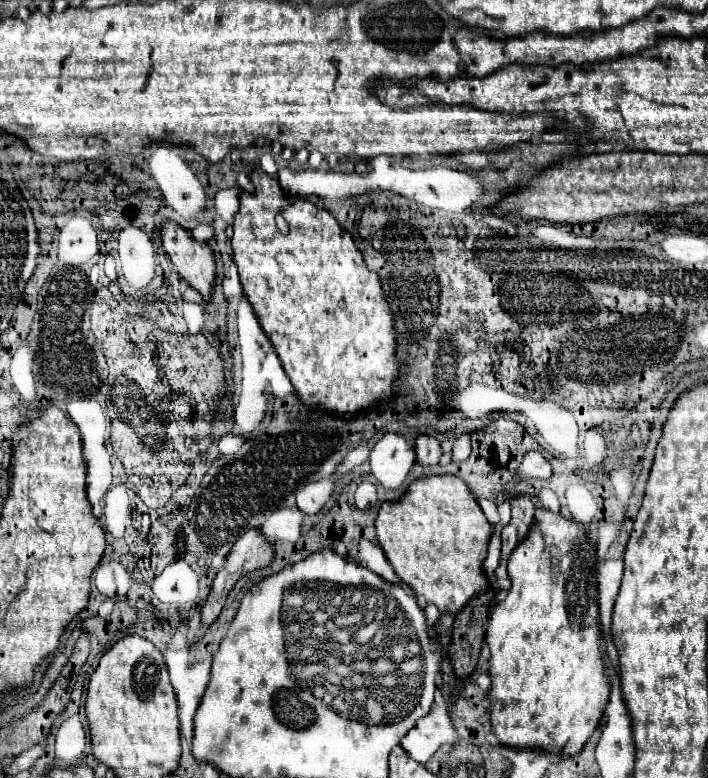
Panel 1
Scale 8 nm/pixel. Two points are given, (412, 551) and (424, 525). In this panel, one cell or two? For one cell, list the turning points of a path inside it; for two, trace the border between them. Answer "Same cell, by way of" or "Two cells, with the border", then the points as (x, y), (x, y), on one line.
Same cell, by way of (411, 550), (417, 540)

